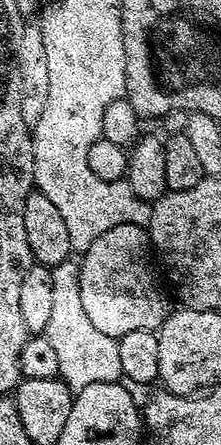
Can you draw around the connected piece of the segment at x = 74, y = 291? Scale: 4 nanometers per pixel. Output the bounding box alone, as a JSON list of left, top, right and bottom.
[43,259,122,393]

